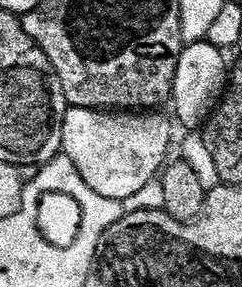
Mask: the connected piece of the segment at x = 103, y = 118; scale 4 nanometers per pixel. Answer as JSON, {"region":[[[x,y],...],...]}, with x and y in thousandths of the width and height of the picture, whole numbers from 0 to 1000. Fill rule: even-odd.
{"region":[[[289,373],[252,449],[260,537],[285,547],[372,659],[450,697],[504,704],[649,620],[682,578],[711,484],[707,429],[653,394],[401,387]]]}

